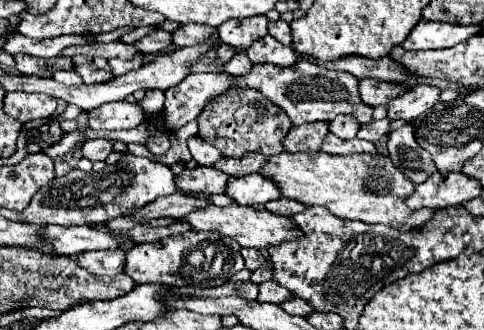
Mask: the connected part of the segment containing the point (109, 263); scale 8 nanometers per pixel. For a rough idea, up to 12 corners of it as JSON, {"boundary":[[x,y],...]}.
{"boundary":[[125,250],[77,256],[95,276],[115,276],[125,268]]}

